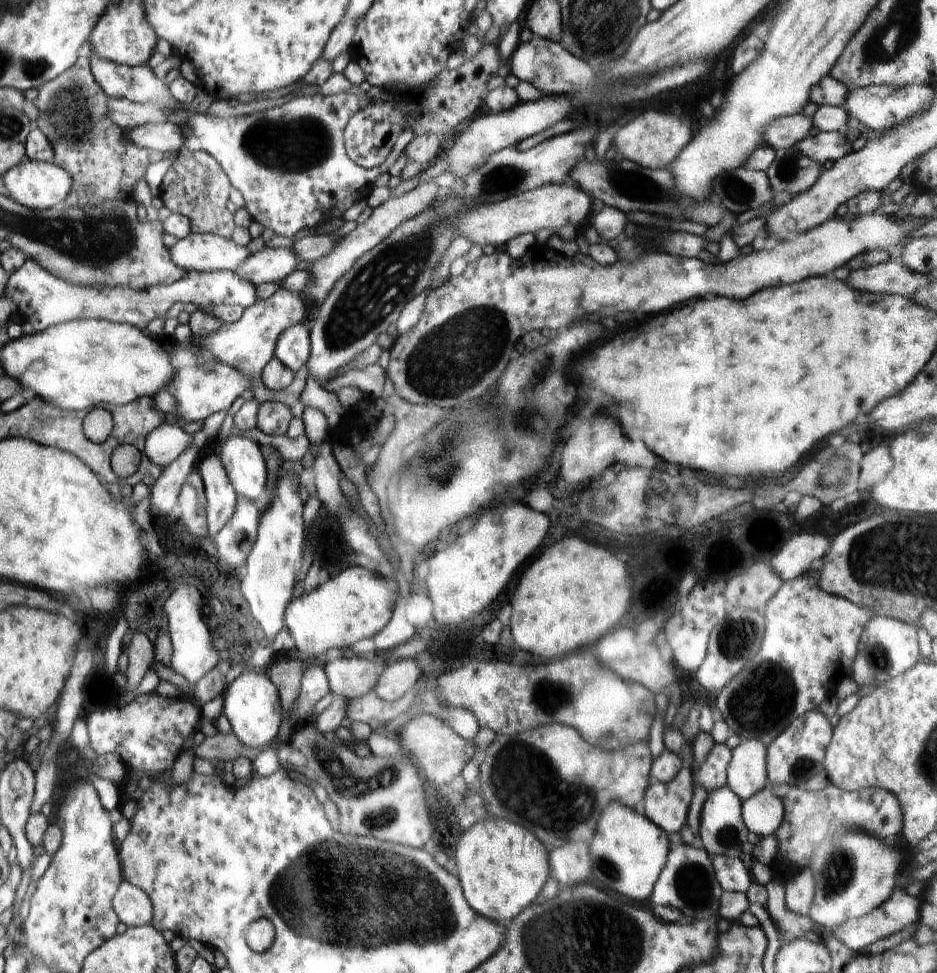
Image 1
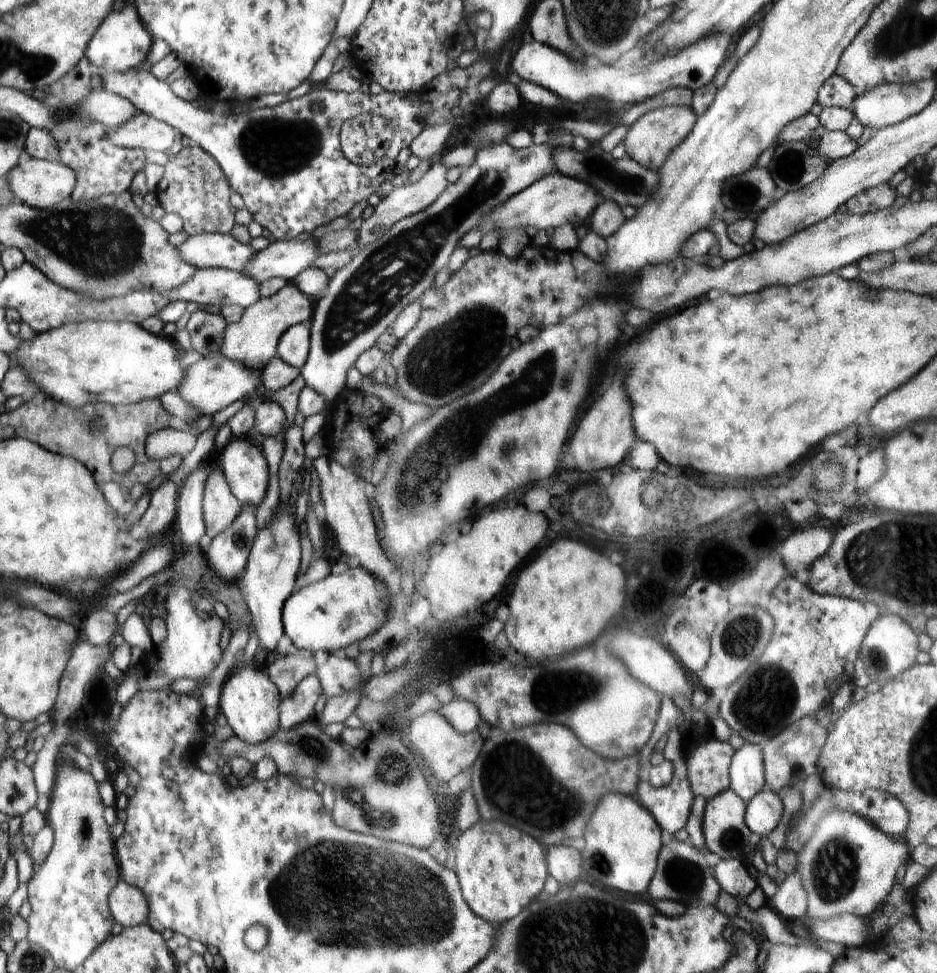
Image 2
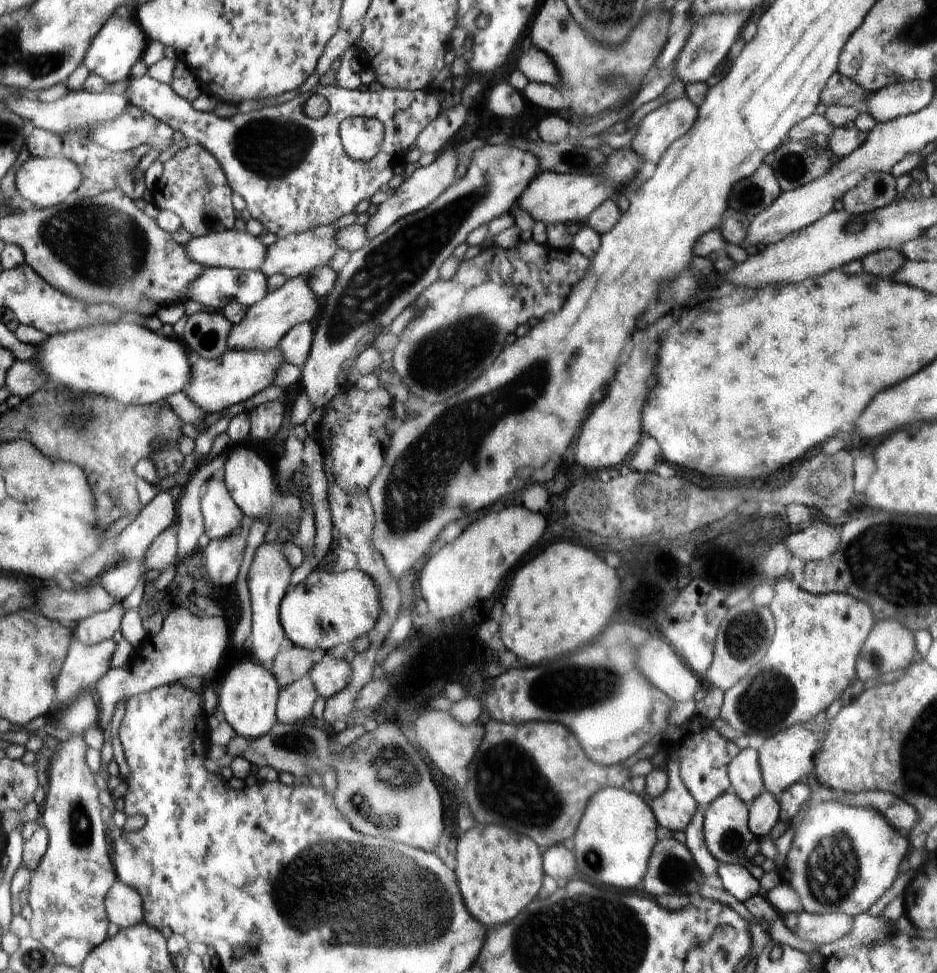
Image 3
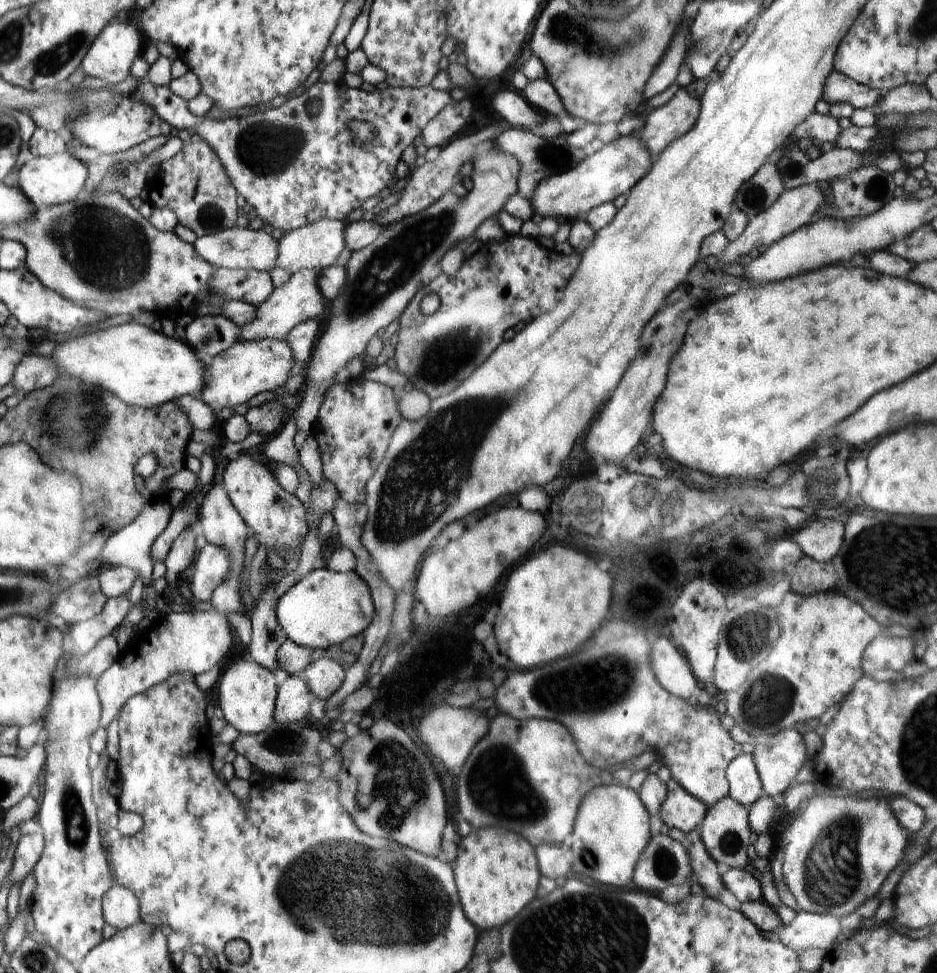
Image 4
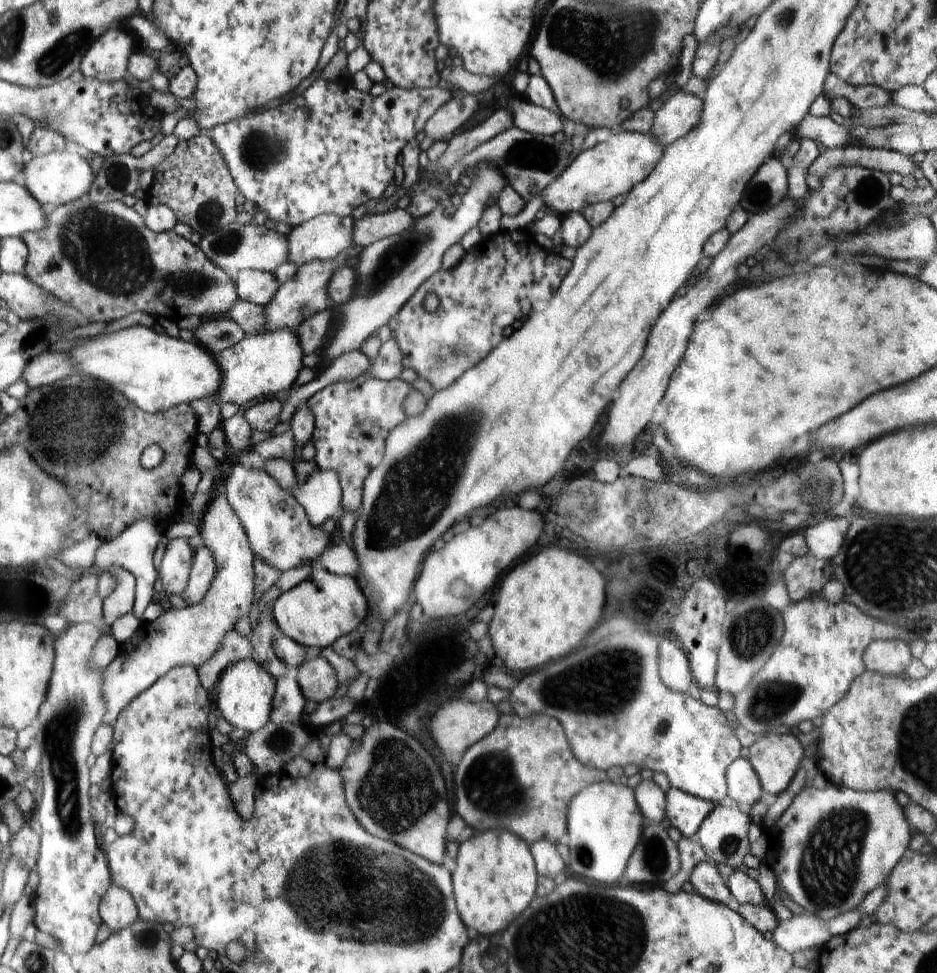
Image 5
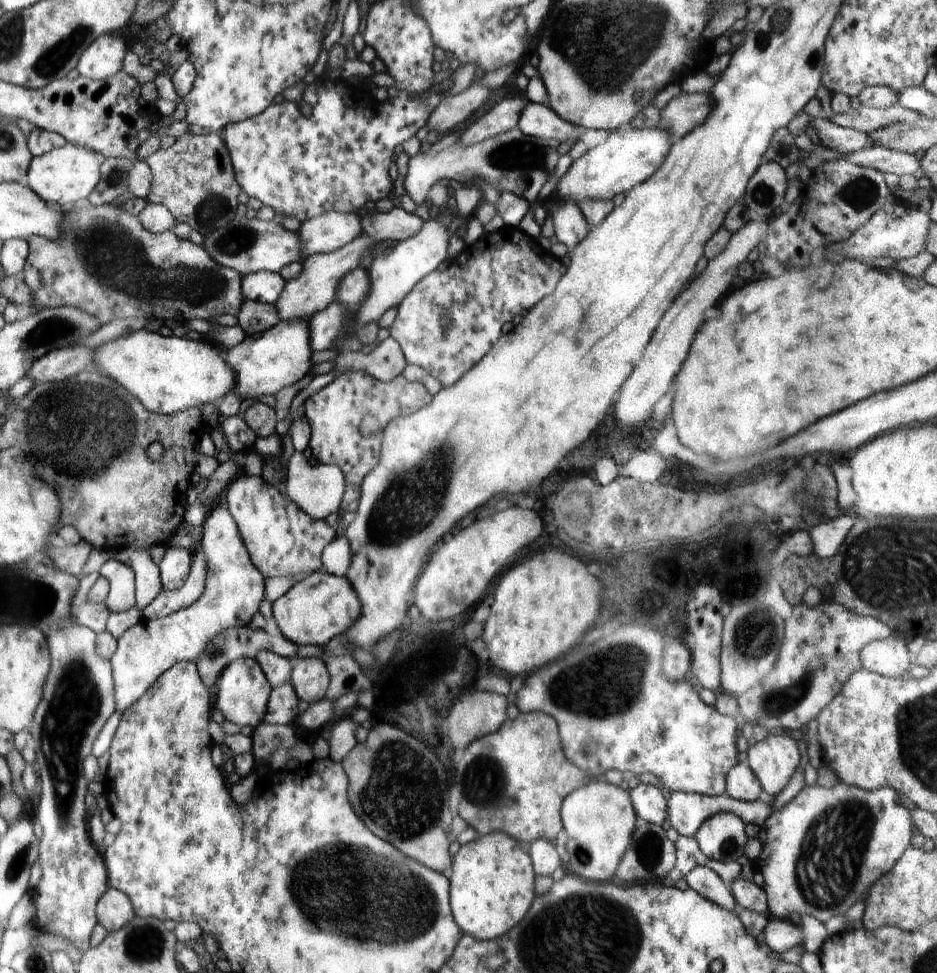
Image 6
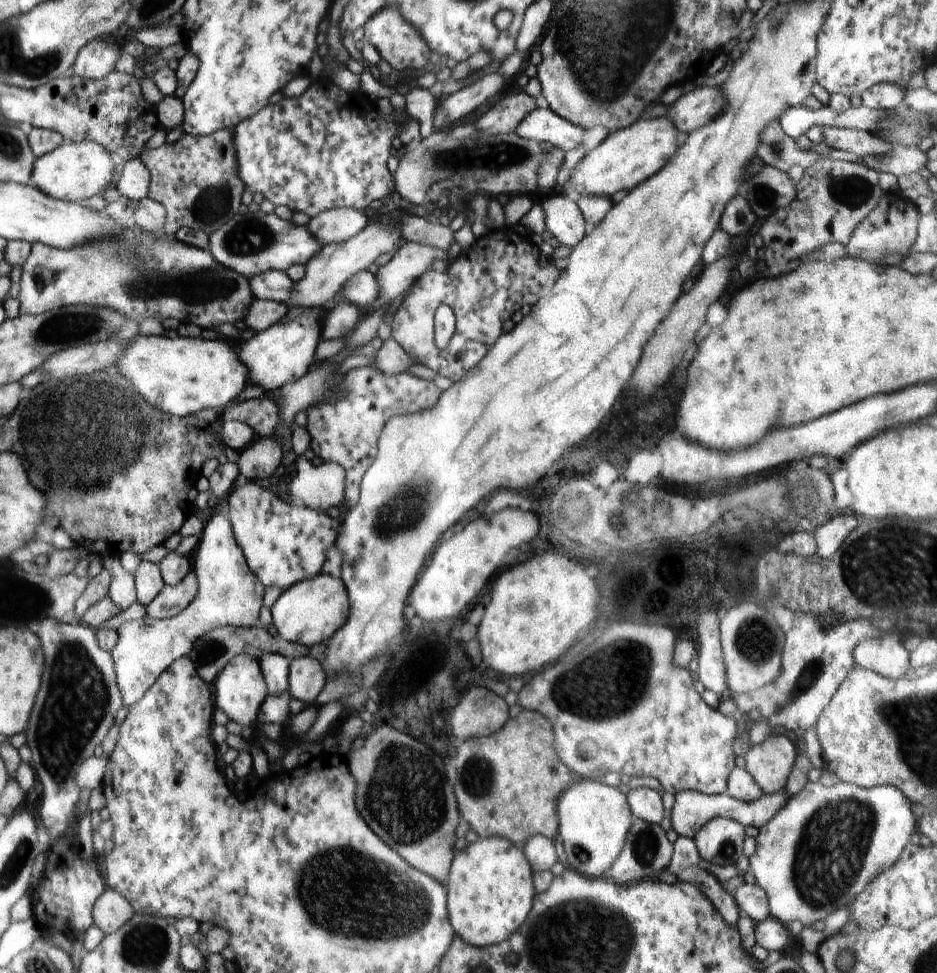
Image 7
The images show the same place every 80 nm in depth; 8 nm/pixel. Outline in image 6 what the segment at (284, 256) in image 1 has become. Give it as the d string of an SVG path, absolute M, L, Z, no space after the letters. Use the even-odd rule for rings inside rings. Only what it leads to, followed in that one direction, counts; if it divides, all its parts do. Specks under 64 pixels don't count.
M328 211L301 222L297 230L301 246L300 262L306 257L331 253L352 242L361 234L360 216L354 213Z

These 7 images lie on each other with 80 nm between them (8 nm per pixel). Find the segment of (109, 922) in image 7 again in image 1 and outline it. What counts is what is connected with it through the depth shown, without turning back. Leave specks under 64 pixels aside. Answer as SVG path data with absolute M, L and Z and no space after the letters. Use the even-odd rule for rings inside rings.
M128 881L120 883L112 899L115 912L127 927L141 927L151 924L153 906L150 897Z

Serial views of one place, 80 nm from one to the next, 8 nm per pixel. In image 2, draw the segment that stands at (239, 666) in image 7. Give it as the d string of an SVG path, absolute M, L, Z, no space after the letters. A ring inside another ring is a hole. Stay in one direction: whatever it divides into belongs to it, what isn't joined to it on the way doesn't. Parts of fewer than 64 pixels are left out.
M240 662L234 673L227 678L221 692L220 712L226 716L234 734L253 745L267 741L279 729L278 707L282 700L271 675L272 672L267 667L254 662Z

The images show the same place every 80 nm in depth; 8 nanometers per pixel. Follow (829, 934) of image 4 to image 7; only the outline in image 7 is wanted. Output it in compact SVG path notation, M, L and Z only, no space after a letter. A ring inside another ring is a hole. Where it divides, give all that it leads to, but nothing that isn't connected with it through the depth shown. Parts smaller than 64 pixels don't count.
M772 918L755 922L754 940L756 940L756 944L759 944L760 951L769 954L783 953L793 947L796 942L788 932L788 927Z

